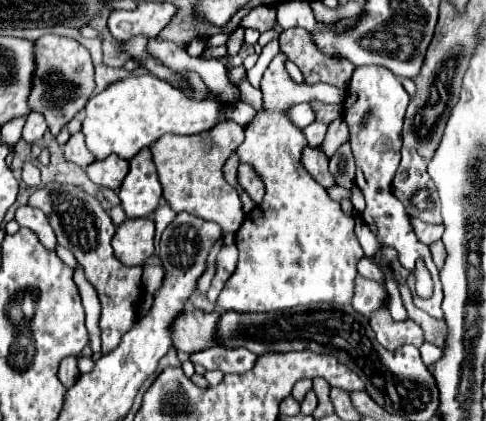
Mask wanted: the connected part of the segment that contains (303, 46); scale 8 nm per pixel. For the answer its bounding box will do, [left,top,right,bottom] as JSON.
[279,27,355,89]

